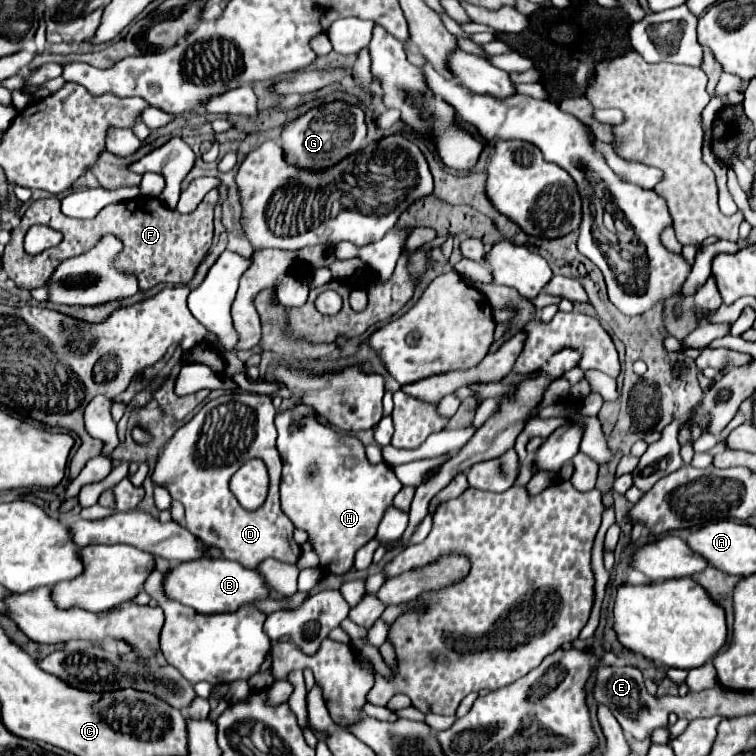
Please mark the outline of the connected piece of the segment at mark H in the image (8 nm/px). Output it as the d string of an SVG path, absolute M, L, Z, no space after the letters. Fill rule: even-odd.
M306 404L276 414L276 428L278 428L278 452L284 462L280 484L282 510L296 528L308 532L308 542L320 558L320 568L324 568L332 576L344 576L354 566L356 550L376 536L376 528L382 520L382 514L386 506L392 504L402 484L396 478L394 468L390 464L386 462L370 464L364 454L364 446L358 438L350 434L338 434L330 426L320 424L318 420L314 420L314 410Z

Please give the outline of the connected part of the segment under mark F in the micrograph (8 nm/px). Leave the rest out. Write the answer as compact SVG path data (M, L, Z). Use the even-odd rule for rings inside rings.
M218 186L218 202L208 204L200 202L198 208L190 214L180 214L176 210L170 210L168 206L162 206L162 200L158 198L144 198L138 196L134 200L126 202L116 202L106 206L98 216L92 220L78 220L78 218L68 218L60 212L60 202L56 196L50 198L40 198L34 200L26 214L22 216L22 222L12 230L12 238L6 244L4 256L2 256L2 268L16 282L16 286L22 286L26 290L46 286L50 276L54 274L56 266L72 256L80 256L88 252L102 236L114 234L118 240L122 240L124 248L118 252L116 264L118 270L126 274L134 274L138 278L139 291L147 291L160 283L188 282L206 252L210 250L214 234L214 208L220 206L226 196L228 196L228 186ZM32 224L44 224L44 226L54 226L64 238L58 246L42 250L40 254L26 254L24 250L24 236Z

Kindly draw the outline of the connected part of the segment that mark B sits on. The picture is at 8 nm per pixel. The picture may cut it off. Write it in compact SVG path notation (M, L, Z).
M196 558L180 562L168 570L168 574L162 580L162 588L166 598L190 606L202 614L230 612L242 604L250 604L254 600L268 596L268 586L256 570L244 568L238 562L226 558Z

